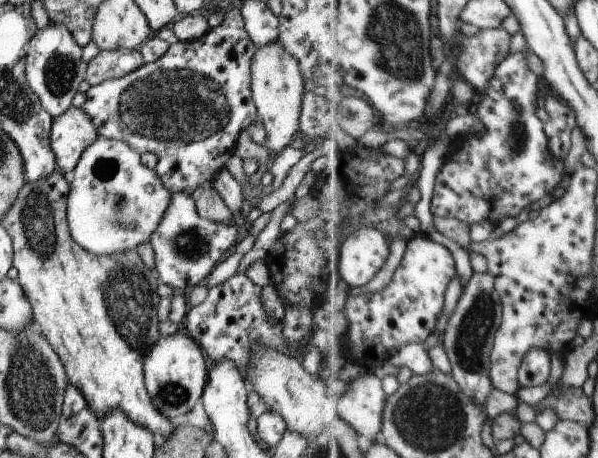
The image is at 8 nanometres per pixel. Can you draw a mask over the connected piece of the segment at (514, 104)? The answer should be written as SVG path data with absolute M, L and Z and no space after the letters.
M527 51L509 55L497 69L477 110L477 116L483 120L485 130L459 141L450 161L439 172L433 201L433 212L437 216L458 218L471 226L489 220L497 227L507 217L518 218L525 208L539 202L547 194L551 195L553 201L565 196L574 172L569 173L565 169L566 158L559 160L557 156L553 156L547 138L547 124L537 116L537 109L541 108L537 102L539 82L539 76L531 70Z

